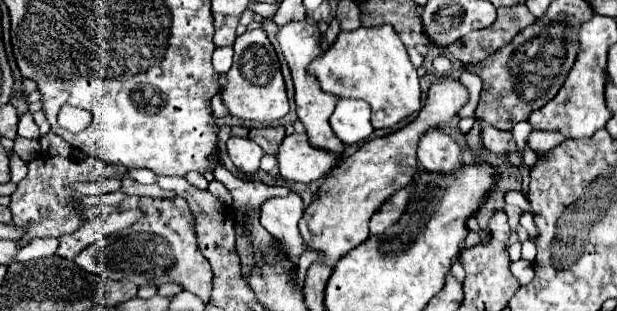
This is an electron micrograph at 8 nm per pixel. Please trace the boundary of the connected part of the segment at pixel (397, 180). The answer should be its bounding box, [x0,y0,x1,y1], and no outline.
[300,77,468,269]

